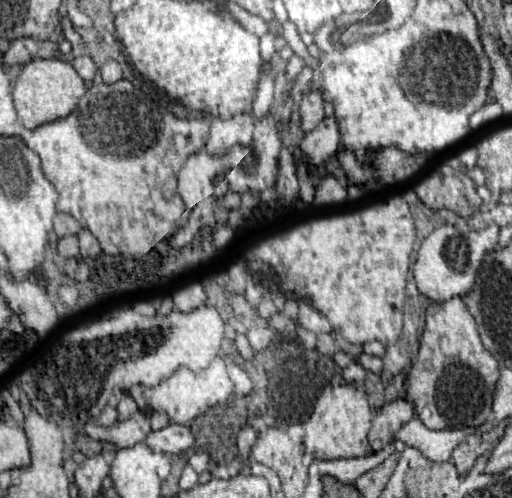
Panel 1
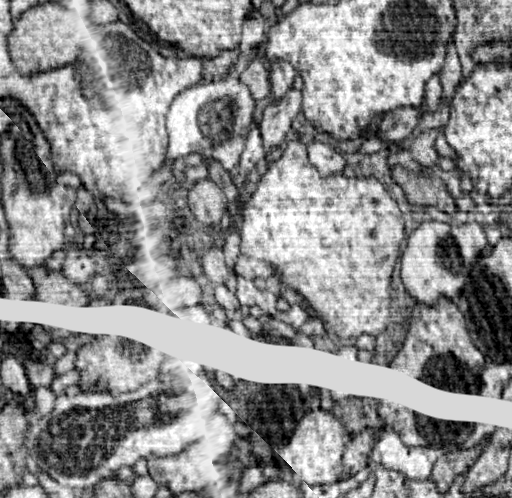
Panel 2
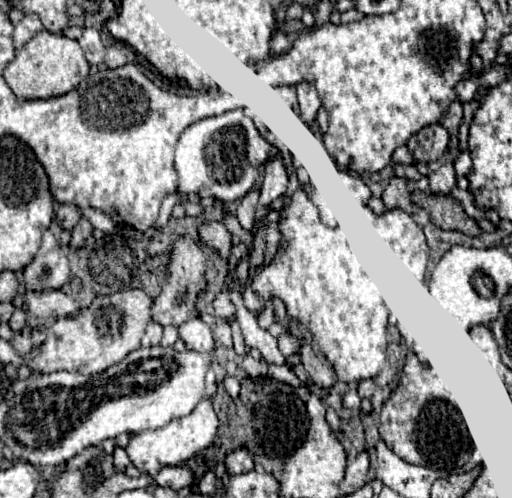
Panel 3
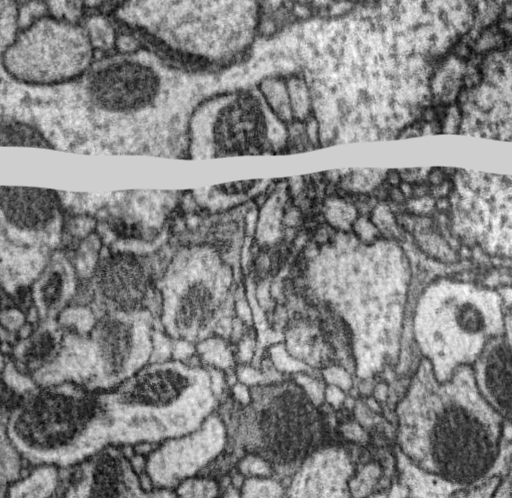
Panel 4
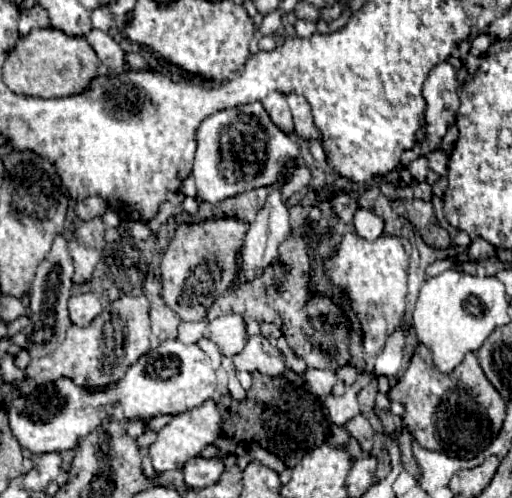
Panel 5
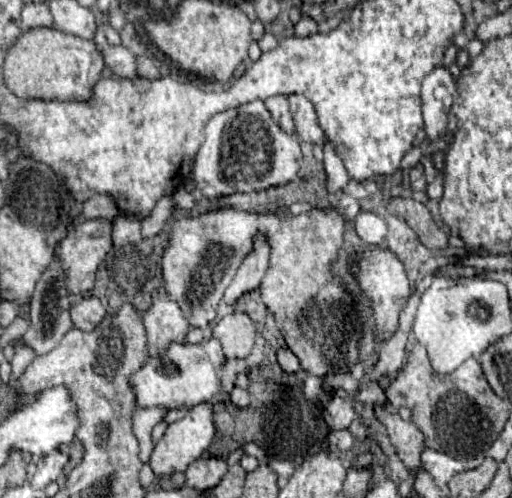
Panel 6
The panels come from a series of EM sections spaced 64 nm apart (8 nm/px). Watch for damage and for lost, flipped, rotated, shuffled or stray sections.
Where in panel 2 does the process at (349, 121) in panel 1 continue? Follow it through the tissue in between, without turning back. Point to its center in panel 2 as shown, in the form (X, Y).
(359, 58)

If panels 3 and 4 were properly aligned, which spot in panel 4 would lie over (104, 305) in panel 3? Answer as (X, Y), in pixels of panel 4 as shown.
(111, 316)

